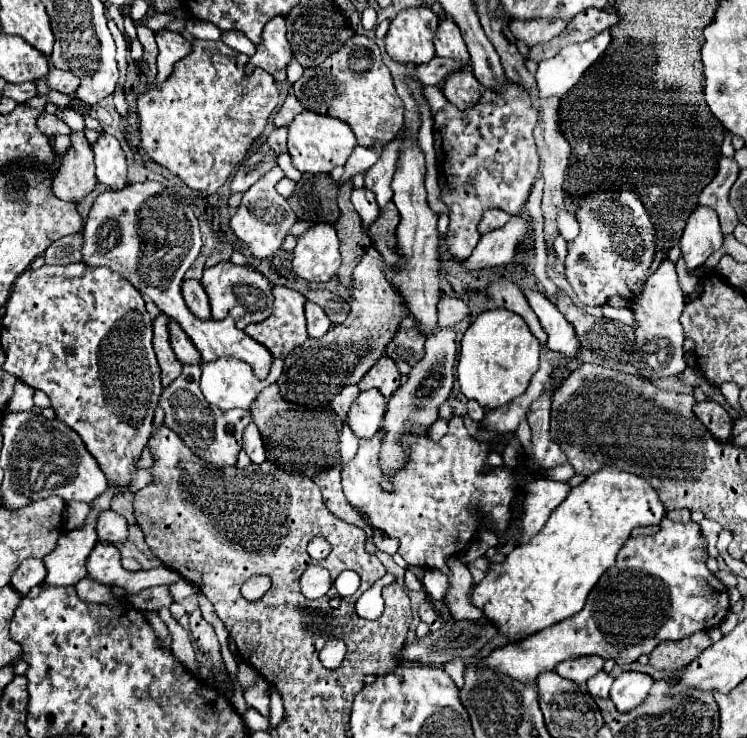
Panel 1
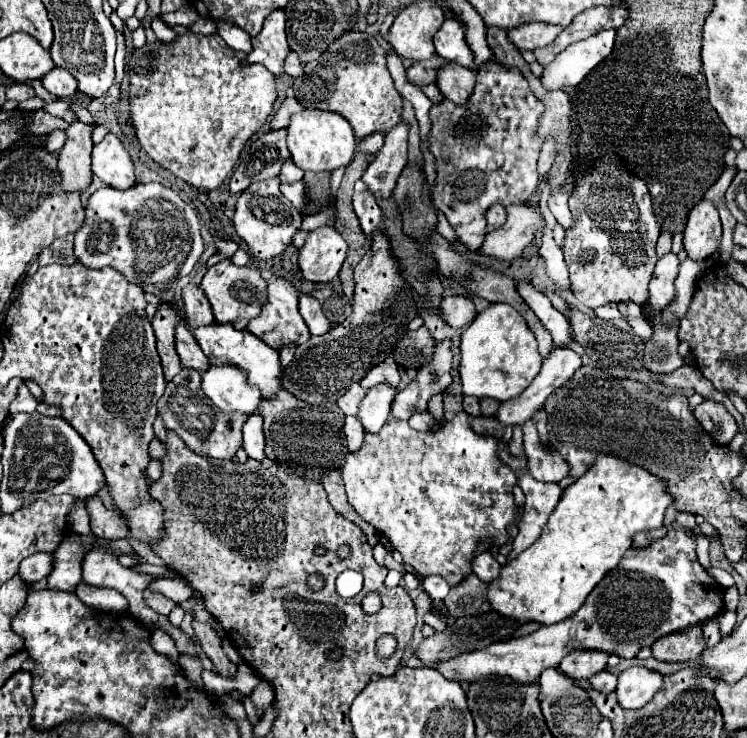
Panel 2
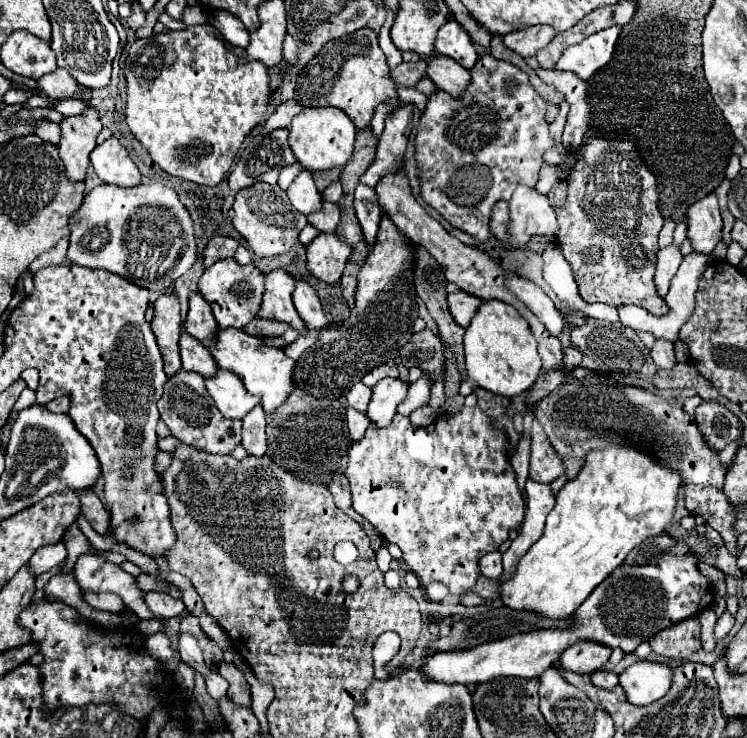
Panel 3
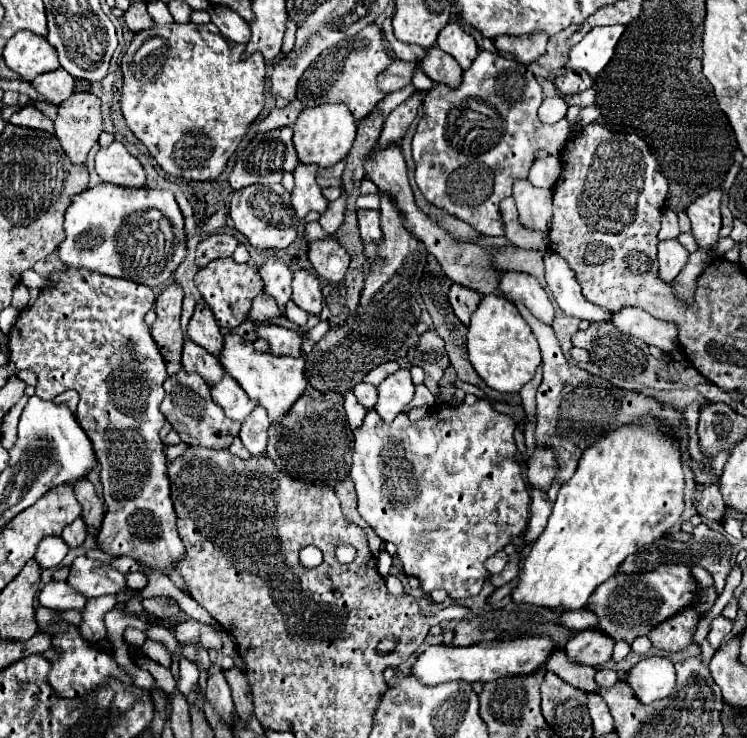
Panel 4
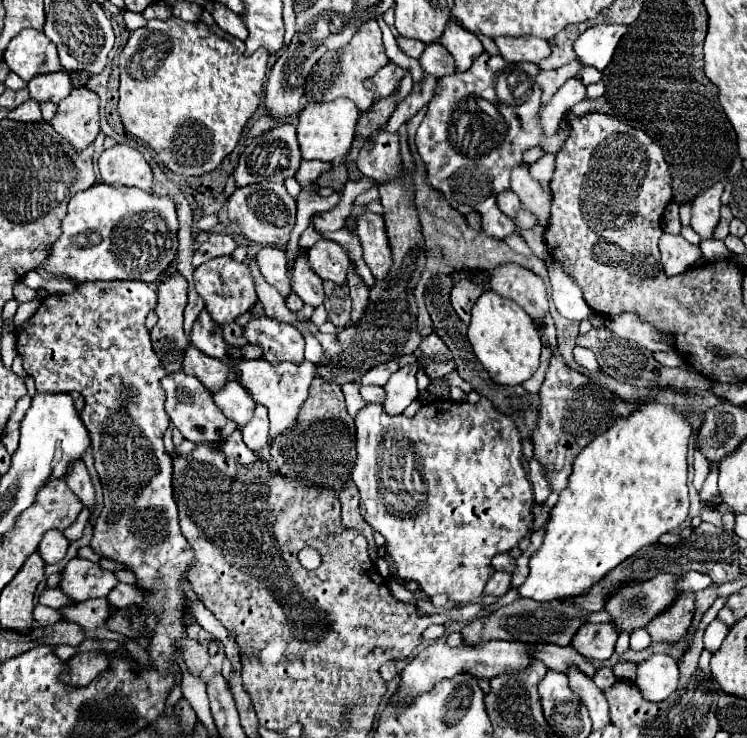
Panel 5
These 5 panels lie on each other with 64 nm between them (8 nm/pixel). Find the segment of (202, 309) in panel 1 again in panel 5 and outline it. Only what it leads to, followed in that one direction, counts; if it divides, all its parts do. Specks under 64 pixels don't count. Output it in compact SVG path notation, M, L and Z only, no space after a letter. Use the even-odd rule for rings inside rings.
M204 308L200 316L196 318L192 332L190 332L190 342L200 348L204 354L226 362L228 360L228 344L222 338L222 328L210 318L208 310Z

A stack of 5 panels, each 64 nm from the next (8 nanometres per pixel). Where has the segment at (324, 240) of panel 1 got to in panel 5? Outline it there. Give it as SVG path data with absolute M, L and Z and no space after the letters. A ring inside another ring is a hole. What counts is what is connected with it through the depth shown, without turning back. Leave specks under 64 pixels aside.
M318 240L308 250L308 262L322 280L330 280L334 284L342 284L346 280L346 270L350 266L346 250L332 240Z

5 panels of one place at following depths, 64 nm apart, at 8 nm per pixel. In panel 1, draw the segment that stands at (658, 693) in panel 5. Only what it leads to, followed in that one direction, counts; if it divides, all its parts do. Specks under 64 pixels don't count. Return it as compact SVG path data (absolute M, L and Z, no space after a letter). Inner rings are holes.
M624 672L614 680L610 688L610 700L614 702L618 712L630 712L632 708L644 702L652 684L654 680L648 674Z

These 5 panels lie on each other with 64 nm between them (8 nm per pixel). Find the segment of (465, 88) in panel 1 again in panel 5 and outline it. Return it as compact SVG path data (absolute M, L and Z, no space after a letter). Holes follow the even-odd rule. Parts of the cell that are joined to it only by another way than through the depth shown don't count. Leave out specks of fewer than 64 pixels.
M432 42L432 44L426 46L424 54L420 56L420 66L424 68L426 74L430 74L430 76L434 76L438 80L456 72L456 62L444 50L444 46L438 44L438 42Z

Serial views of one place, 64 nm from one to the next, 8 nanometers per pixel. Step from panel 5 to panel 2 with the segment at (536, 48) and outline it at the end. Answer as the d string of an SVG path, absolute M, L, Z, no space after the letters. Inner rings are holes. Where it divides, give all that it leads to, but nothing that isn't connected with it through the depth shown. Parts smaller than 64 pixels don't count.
M532 22L532 24L520 24L516 28L510 28L508 38L514 42L518 50L534 50L534 48L550 44L560 32L562 32L560 26Z

